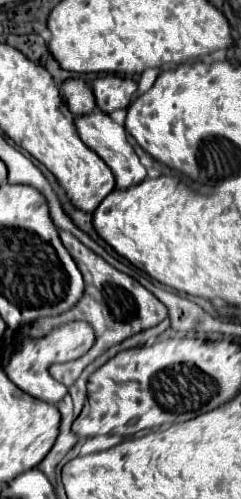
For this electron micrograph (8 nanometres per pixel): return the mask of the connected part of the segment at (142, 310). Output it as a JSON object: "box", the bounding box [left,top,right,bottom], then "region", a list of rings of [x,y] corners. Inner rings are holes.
{"box":[19,230,167,386],"region":[[[61,230],[59,238],[61,238],[63,246],[67,248],[67,252],[71,254],[71,258],[75,260],[77,268],[81,270],[81,274],[85,278],[85,294],[69,312],[65,312],[61,316],[51,316],[51,318],[39,318],[39,320],[21,327],[19,333],[23,334],[23,336],[29,336],[29,338],[43,338],[53,328],[57,328],[61,324],[67,324],[67,322],[75,322],[75,320],[83,320],[83,322],[93,326],[93,330],[95,330],[95,344],[91,346],[91,350],[87,354],[83,354],[81,358],[77,358],[77,360],[71,360],[71,362],[65,362],[65,364],[59,364],[59,366],[53,368],[53,376],[59,382],[63,382],[65,386],[71,386],[79,378],[83,368],[87,364],[91,364],[103,350],[107,350],[113,344],[123,342],[125,338],[129,338],[129,336],[133,336],[133,334],[137,334],[141,330],[157,326],[167,316],[167,310],[135,278],[131,278],[131,276],[119,272],[117,268],[113,268],[111,264],[107,264],[101,256],[97,256],[87,246],[77,242],[77,238],[73,238],[69,232]]]}

